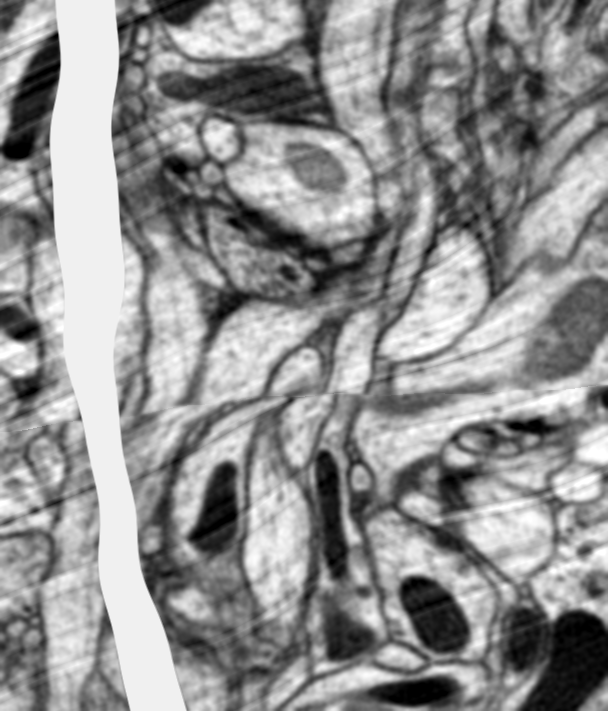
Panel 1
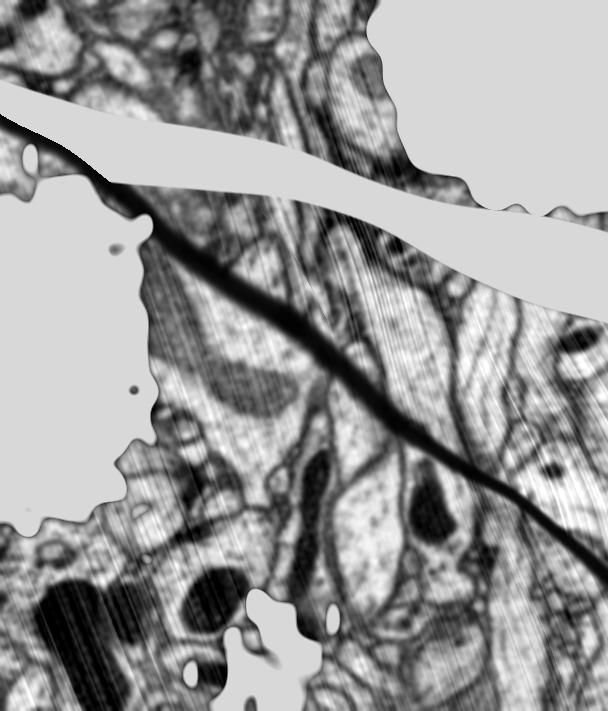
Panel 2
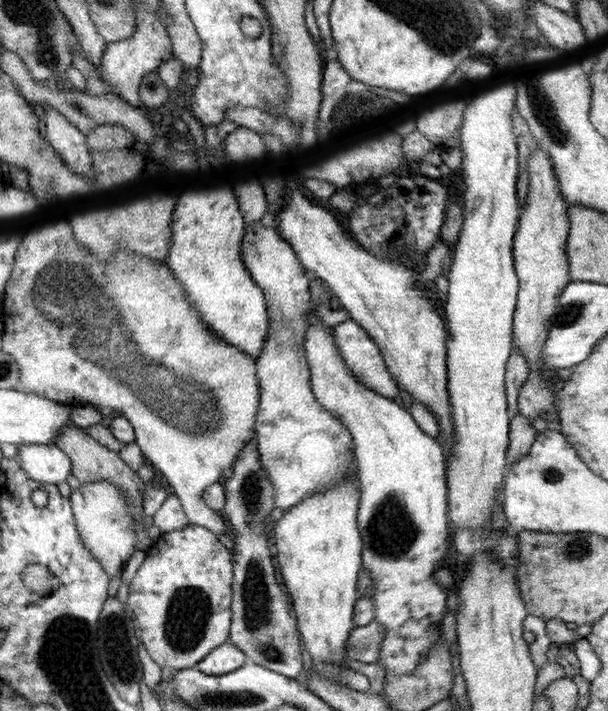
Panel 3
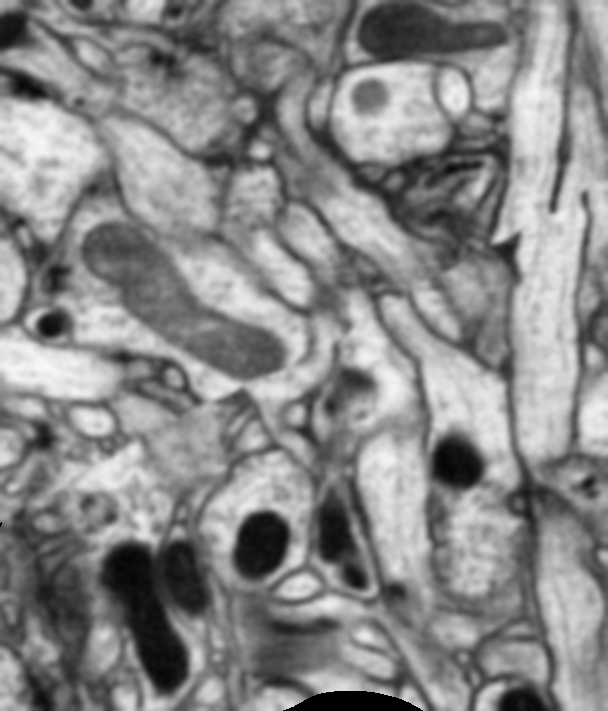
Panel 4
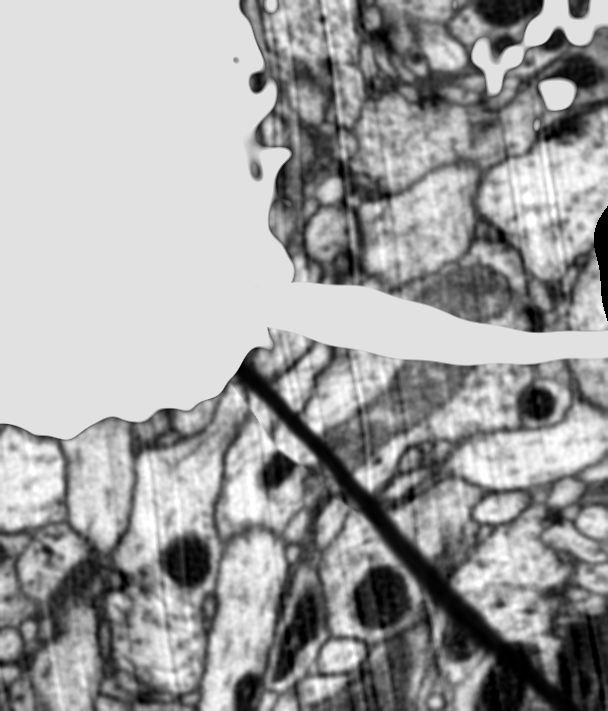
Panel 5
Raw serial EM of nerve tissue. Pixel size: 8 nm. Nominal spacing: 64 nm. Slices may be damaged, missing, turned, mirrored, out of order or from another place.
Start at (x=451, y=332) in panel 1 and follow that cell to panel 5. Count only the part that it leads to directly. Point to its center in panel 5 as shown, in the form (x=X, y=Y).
(x=171, y=561)

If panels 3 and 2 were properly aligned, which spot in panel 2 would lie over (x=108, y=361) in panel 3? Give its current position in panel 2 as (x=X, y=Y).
(x=182, y=361)

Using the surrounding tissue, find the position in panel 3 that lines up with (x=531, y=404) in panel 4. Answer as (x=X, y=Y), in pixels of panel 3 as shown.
(x=463, y=473)

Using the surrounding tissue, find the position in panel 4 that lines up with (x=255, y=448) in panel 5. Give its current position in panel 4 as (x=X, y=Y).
(x=386, y=359)

